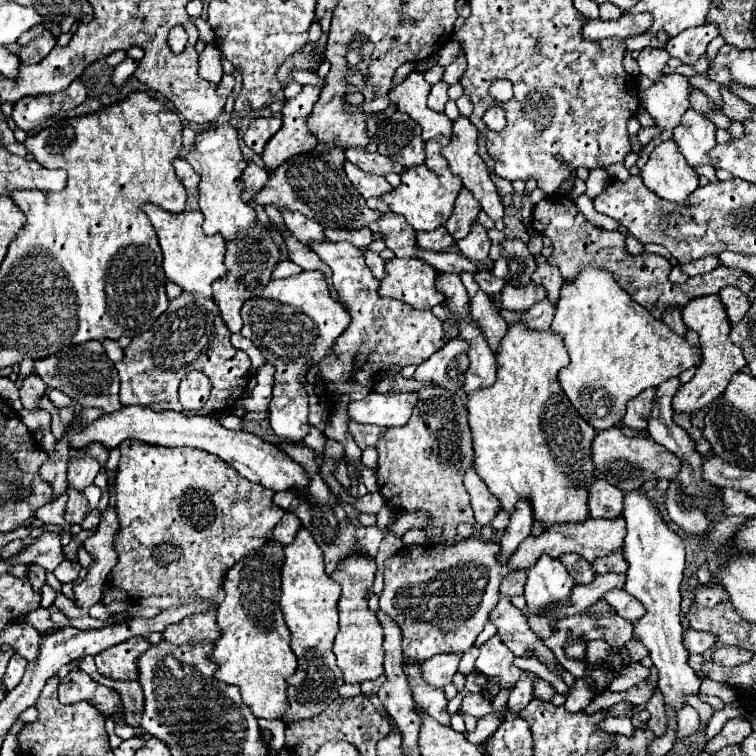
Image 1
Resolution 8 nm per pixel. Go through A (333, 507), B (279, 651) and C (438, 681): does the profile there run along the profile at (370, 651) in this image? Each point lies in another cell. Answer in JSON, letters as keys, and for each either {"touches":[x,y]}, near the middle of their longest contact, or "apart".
{"A":{"touches":[349,556]},"B":"apart","C":"apart"}

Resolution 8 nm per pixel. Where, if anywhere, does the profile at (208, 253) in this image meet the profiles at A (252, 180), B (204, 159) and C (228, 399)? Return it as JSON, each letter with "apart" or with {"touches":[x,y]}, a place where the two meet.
{"A":"apart","B":{"touches":[204,231]},"C":{"touches":[196,294]}}

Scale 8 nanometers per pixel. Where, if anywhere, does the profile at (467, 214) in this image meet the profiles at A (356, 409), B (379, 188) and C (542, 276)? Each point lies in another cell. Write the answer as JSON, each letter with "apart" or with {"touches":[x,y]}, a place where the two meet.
{"A":"apart","B":"apart","C":"apart"}

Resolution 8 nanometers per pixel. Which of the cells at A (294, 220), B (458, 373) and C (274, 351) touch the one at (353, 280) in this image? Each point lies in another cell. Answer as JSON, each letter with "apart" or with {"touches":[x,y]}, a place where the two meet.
{"A":{"touches":[315,242]},"B":{"touches":[431,354]},"C":{"touches":[341,332]}}

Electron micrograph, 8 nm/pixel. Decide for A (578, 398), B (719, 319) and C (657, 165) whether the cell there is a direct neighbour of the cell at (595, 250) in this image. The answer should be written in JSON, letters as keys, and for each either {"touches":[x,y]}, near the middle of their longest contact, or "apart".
{"A":{"touches":[618,286]},"B":{"touches":[697,298]},"C":"apart"}

